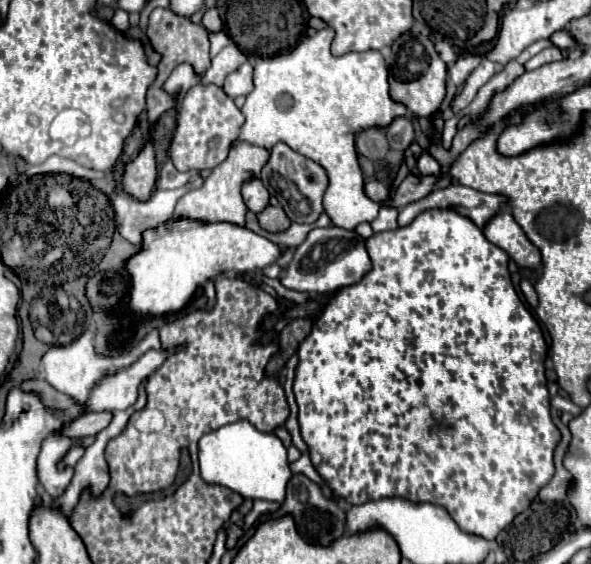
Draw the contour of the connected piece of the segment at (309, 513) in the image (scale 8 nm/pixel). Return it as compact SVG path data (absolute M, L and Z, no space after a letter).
M294 474L294 480L290 480L290 488L286 490L286 500L282 502L280 508L282 508L282 514L292 514L296 518L300 536L312 544L330 544L332 540L344 534L346 512L336 504L336 500L326 498L320 492L320 486L314 484L304 474Z

